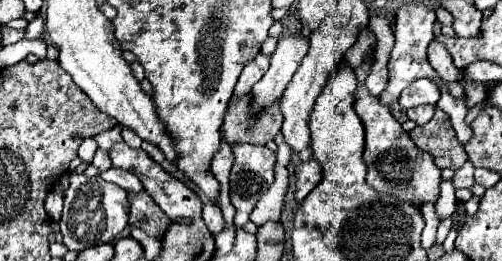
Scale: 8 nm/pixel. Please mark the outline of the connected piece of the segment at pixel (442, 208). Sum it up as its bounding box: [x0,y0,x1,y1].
[435,181,457,219]

